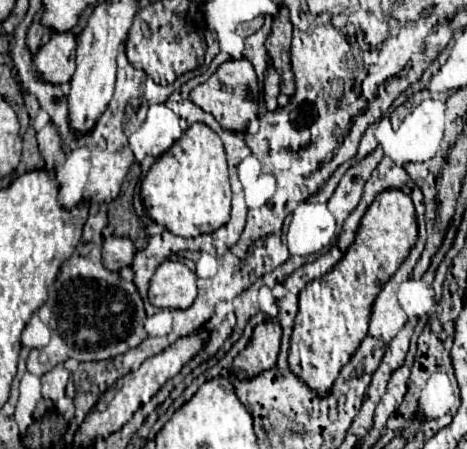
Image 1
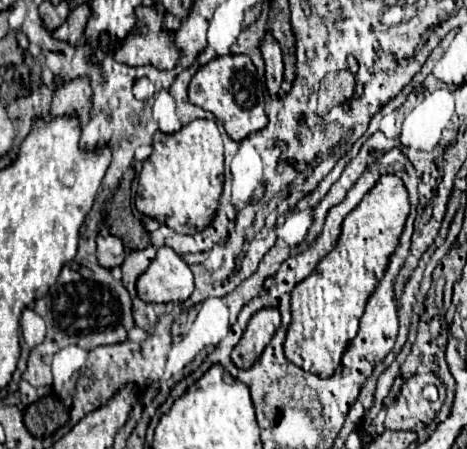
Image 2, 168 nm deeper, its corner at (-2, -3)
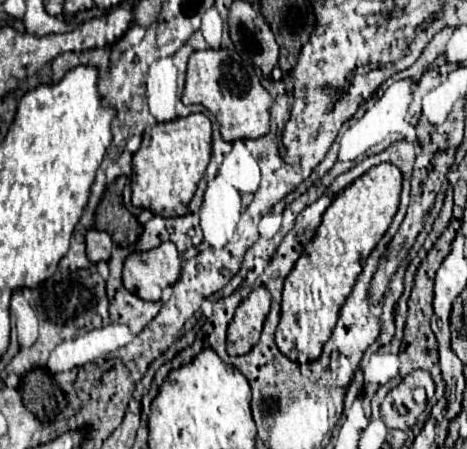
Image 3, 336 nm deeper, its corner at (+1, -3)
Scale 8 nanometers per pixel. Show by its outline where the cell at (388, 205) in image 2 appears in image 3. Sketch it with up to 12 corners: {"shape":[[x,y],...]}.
{"shape":[[378,164],[334,198],[282,290],[276,346],[314,362],[398,212]]}

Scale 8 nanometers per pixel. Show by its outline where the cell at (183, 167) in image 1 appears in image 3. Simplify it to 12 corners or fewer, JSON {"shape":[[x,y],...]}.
{"shape":[[190,114],[144,132],[132,204],[186,214],[212,124]]}

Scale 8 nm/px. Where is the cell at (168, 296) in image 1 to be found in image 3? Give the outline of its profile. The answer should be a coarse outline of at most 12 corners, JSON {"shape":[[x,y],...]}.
{"shape":[[172,242],[132,252],[124,288],[142,300],[160,300],[182,274]]}

